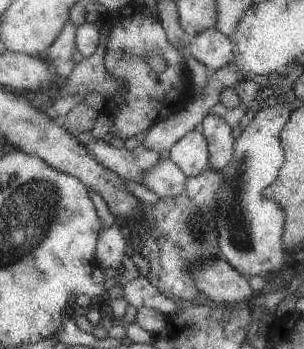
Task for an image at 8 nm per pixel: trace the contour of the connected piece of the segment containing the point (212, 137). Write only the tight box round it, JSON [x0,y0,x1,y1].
[200,113,237,171]

